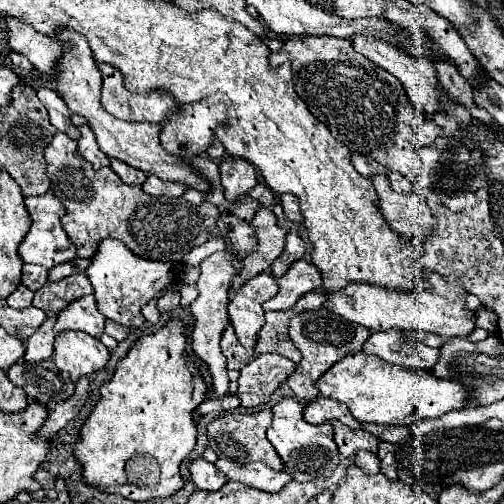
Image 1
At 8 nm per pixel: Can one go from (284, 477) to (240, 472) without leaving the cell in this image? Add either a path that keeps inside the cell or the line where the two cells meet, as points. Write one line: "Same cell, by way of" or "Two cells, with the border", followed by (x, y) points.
Same cell, by way of (273, 484)

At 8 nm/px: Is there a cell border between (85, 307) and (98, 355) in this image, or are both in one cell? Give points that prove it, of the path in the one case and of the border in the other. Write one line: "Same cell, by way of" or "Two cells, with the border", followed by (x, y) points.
Two cells, with the border (55, 337), (61, 336), (64, 332), (70, 330), (77, 330), (86, 332), (86, 334), (89, 334), (94, 338), (99, 338)

